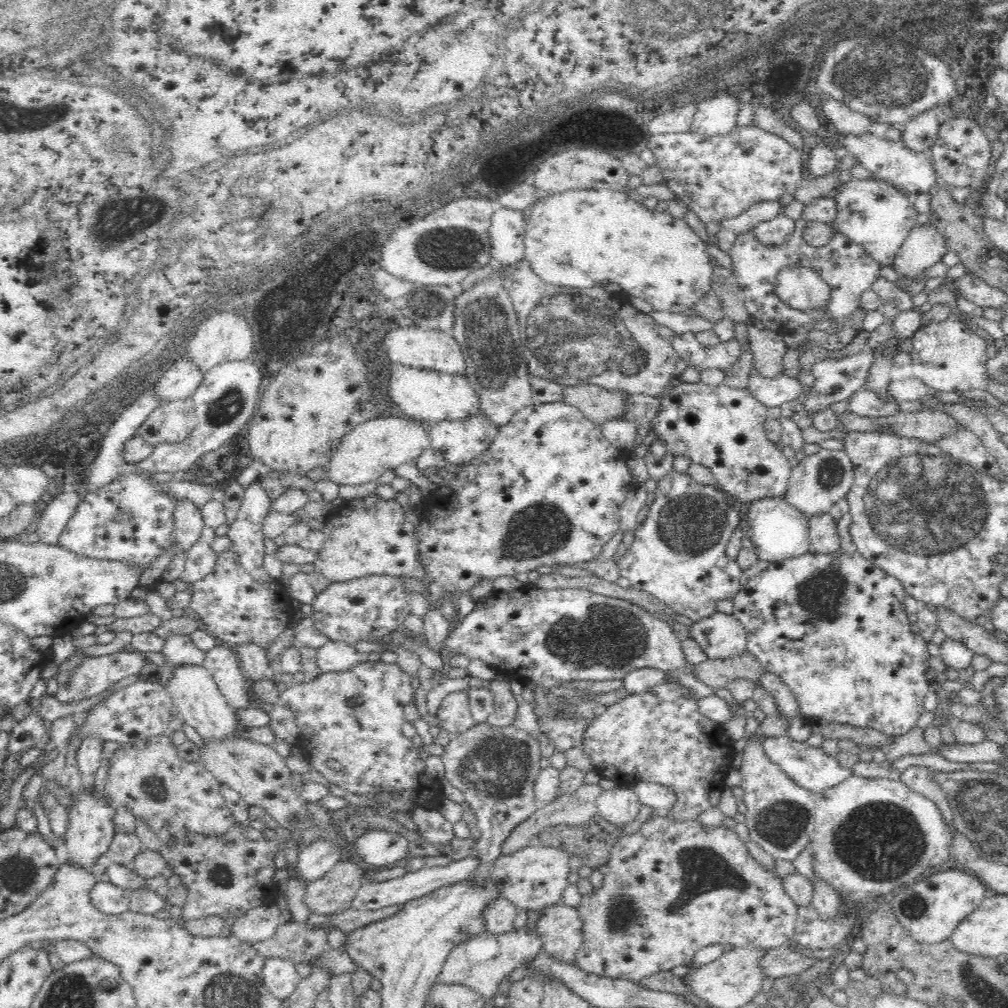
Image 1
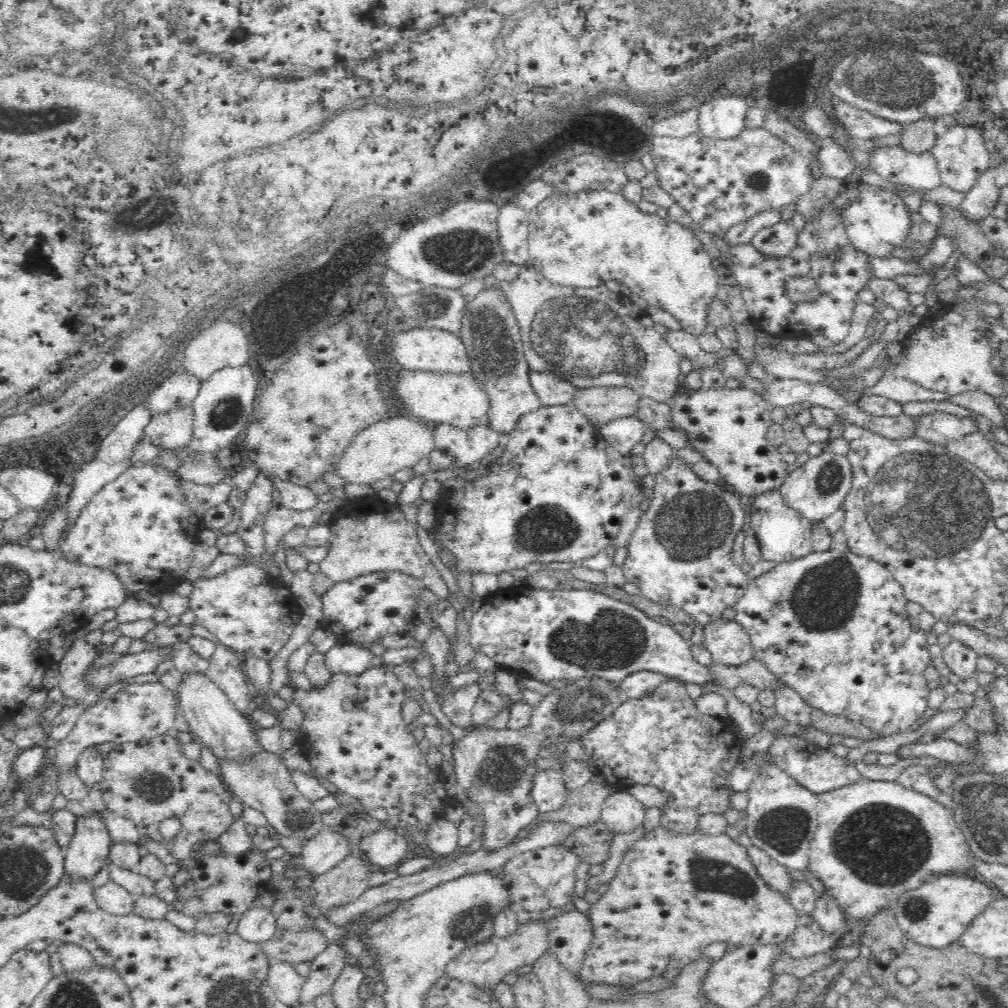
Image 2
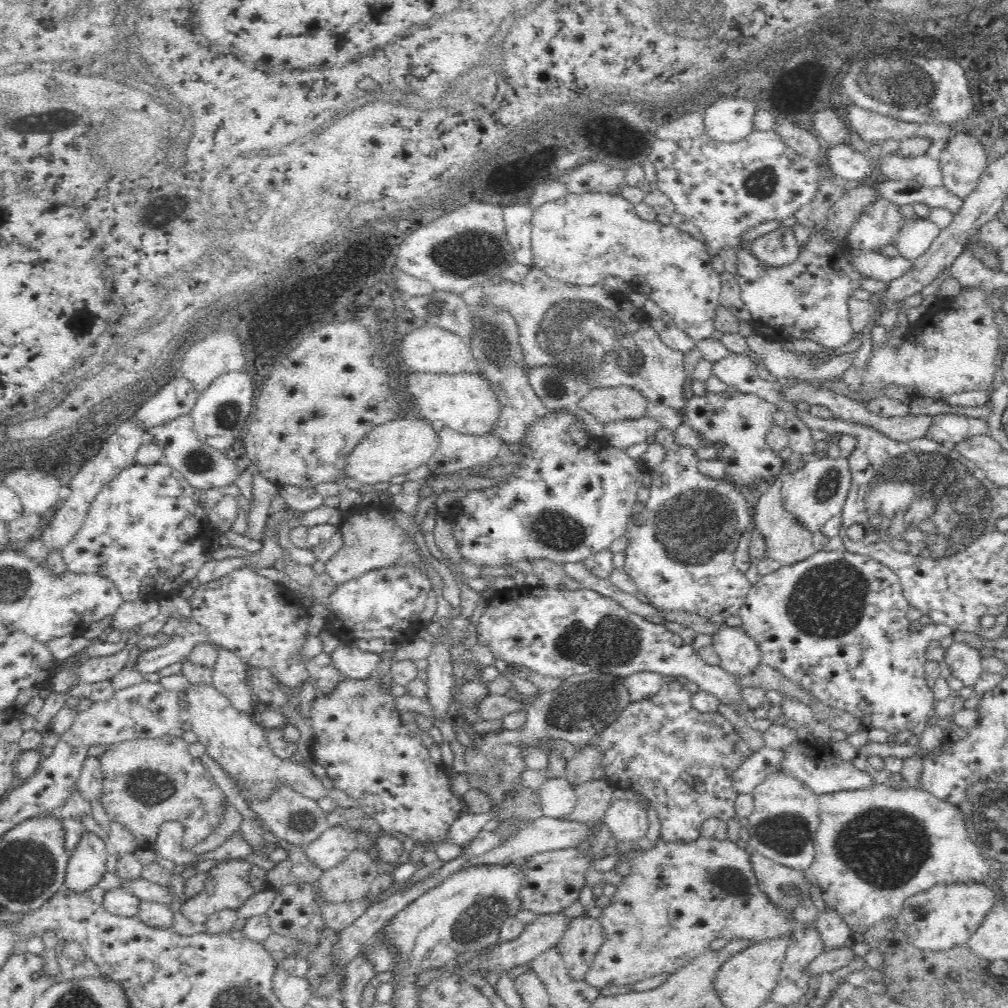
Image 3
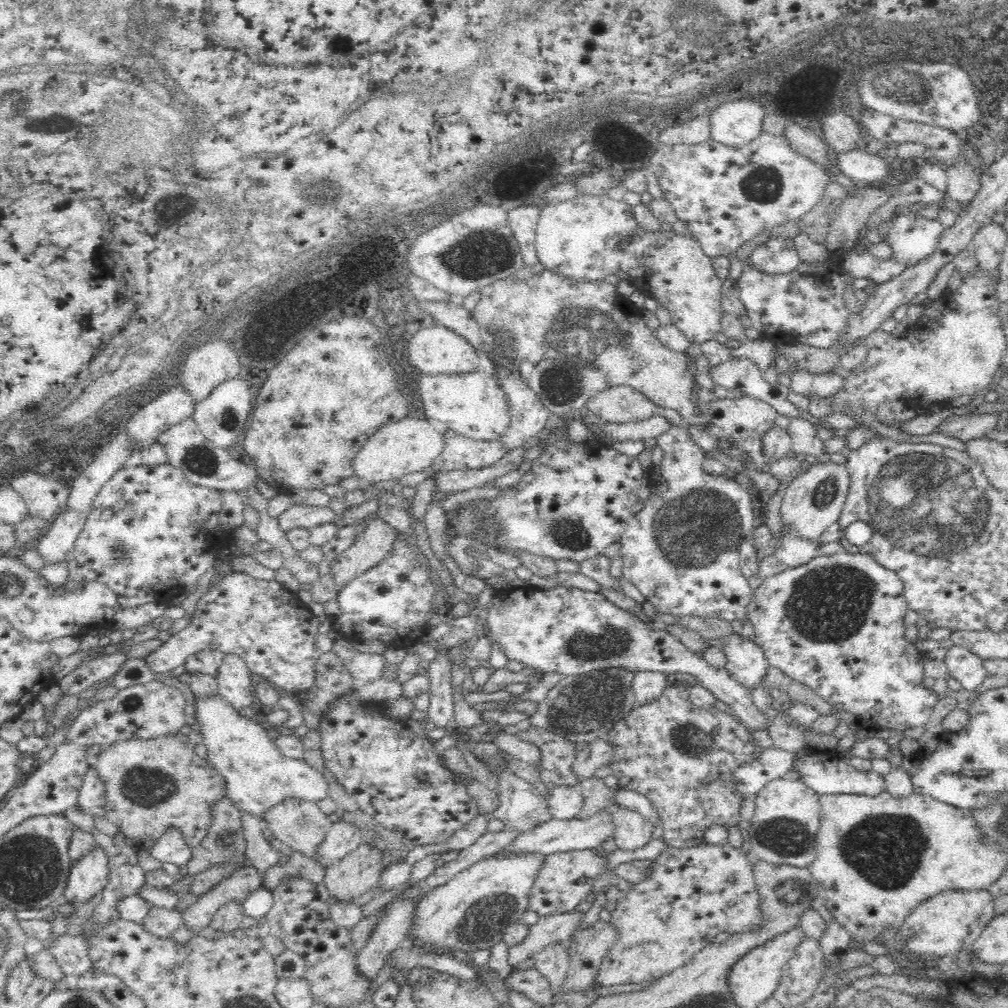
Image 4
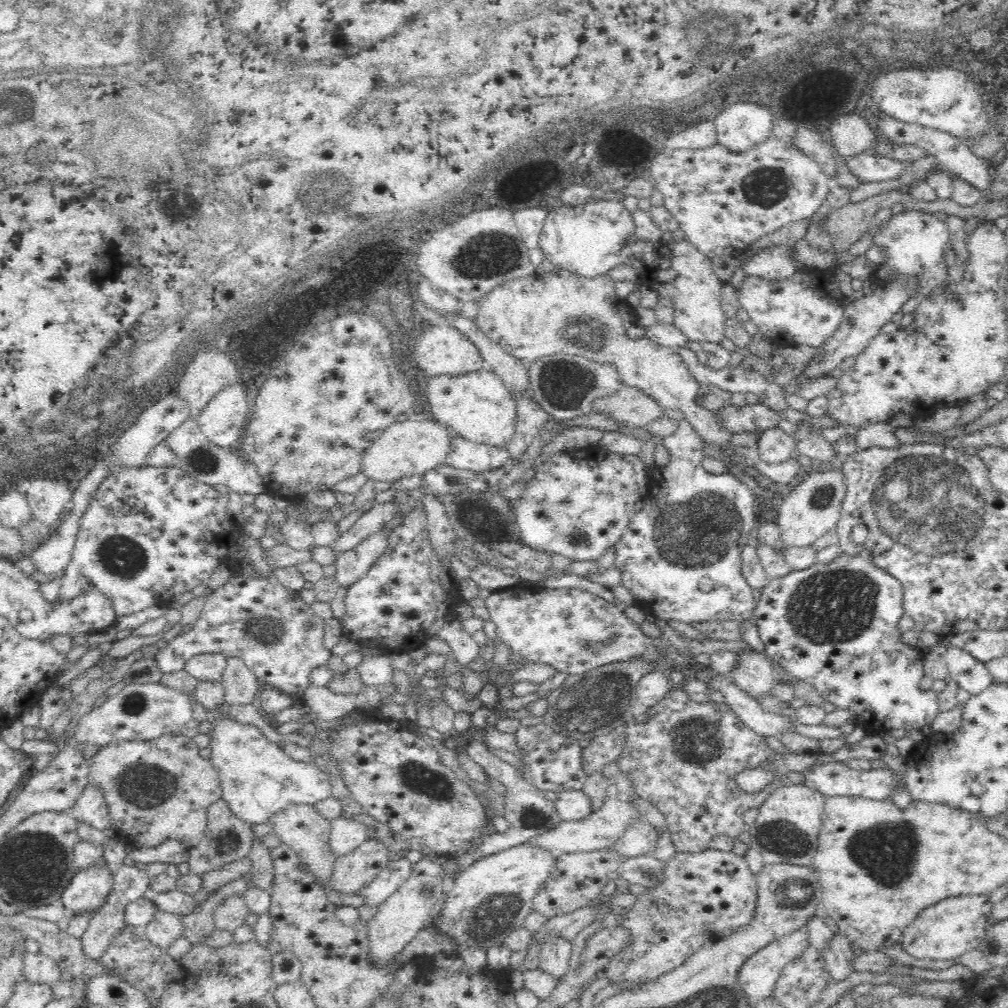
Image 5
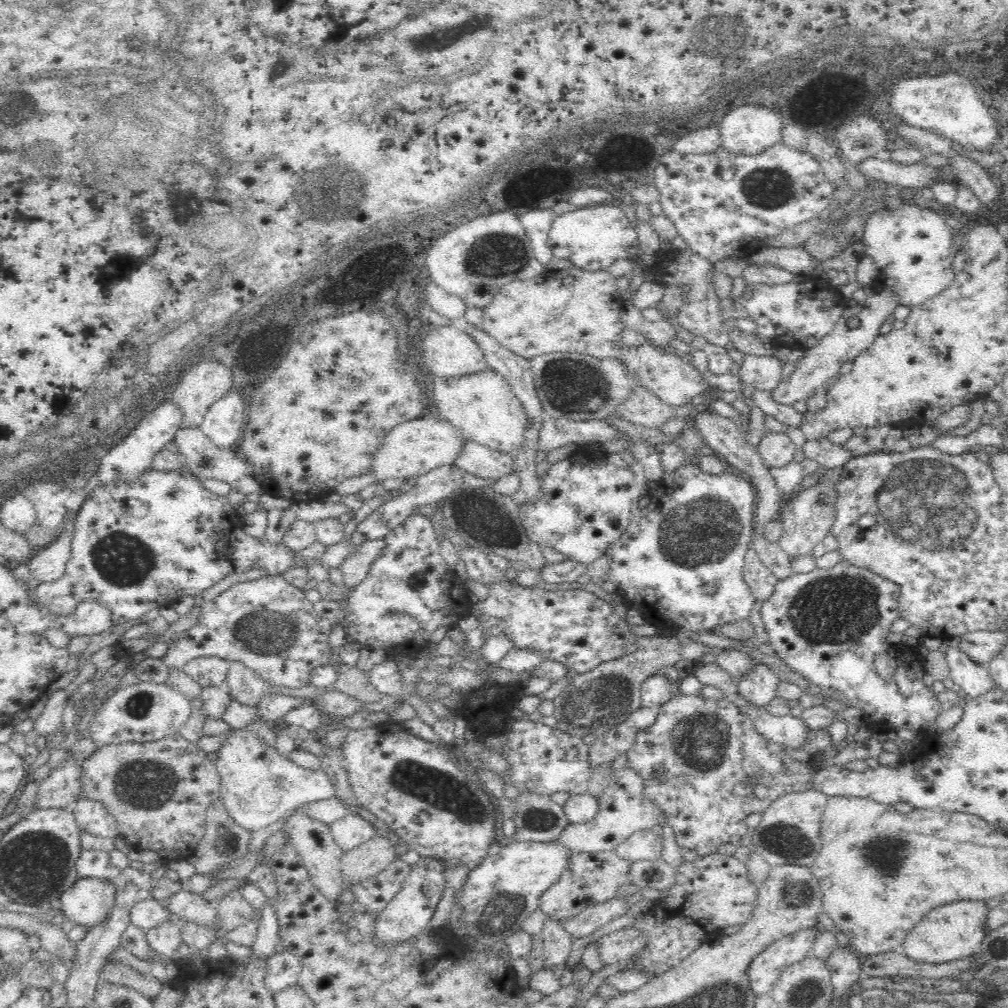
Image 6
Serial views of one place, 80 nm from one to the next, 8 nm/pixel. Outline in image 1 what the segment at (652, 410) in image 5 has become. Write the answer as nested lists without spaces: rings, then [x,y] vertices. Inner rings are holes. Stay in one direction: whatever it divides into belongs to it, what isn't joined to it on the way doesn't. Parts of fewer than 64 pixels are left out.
[[[583,383],[566,386],[562,390],[562,400],[575,406],[588,420],[604,424],[607,420],[618,419],[624,414],[624,404],[628,395],[620,390],[606,390],[596,384]]]

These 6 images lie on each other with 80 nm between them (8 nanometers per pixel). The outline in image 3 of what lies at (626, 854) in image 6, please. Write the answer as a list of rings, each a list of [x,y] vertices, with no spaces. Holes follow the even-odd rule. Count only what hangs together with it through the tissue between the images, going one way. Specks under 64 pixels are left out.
[[[615,798],[603,822],[619,842],[643,843],[649,827],[647,812],[628,799]]]

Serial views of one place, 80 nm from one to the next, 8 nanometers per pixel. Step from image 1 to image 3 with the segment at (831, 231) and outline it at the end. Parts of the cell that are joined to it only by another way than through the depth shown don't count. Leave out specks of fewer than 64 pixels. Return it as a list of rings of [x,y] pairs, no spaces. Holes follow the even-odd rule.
[[[879,194],[879,198],[869,205],[854,224],[848,238],[848,247],[869,252],[880,252],[881,248],[894,243],[904,228],[904,216],[898,205],[890,203]]]

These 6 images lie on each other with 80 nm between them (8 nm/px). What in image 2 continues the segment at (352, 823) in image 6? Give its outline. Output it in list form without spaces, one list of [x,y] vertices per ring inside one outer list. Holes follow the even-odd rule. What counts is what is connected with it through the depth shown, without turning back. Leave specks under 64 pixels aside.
[[[325,827],[310,840],[303,842],[300,860],[302,867],[310,871],[310,876],[318,876],[340,864],[349,854],[348,836]]]

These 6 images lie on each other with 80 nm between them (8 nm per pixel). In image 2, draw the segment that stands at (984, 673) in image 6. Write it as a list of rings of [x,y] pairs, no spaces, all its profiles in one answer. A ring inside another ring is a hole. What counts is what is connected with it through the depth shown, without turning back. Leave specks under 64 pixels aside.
[[[952,639],[944,648],[941,654],[946,665],[953,674],[960,677],[961,681],[968,680],[975,675],[979,654],[974,649],[965,645],[959,640]]]

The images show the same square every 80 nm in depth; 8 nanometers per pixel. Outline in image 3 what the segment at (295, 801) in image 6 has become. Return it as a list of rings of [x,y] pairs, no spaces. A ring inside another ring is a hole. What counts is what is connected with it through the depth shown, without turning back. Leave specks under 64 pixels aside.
[[[192,685],[186,693],[189,708],[188,715],[184,715],[185,720],[192,725],[198,742],[206,747],[206,754],[226,771],[238,794],[247,803],[251,800],[265,802],[264,798],[272,796],[272,792],[276,792],[282,784],[288,784],[316,802],[328,797],[329,789],[312,773],[310,764],[296,763],[274,754],[267,742],[266,729],[254,722],[252,713],[238,711],[214,686]]]

